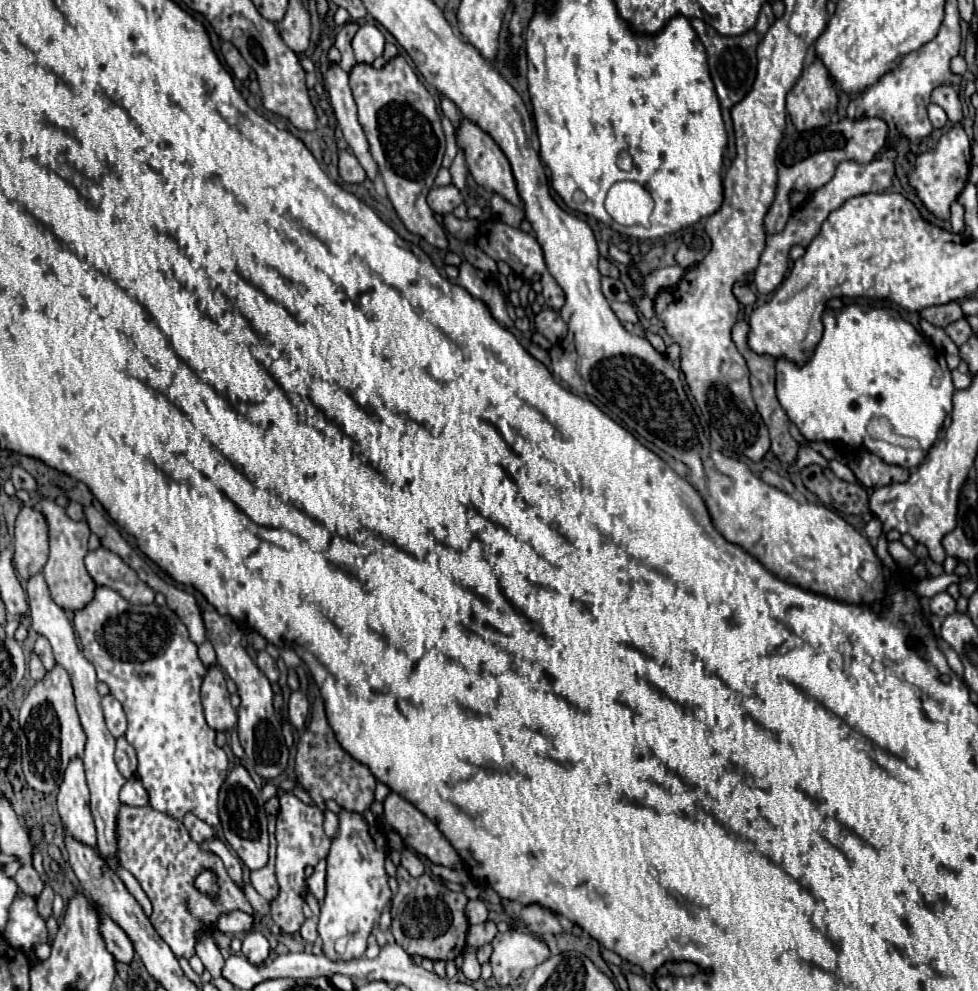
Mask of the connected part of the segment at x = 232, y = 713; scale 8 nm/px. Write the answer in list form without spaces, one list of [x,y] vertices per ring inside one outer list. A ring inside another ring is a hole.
[[[210,667],[204,683],[202,683],[202,705],[206,723],[214,731],[228,733],[238,721],[236,709],[230,705],[230,693],[226,689],[224,675],[218,671],[218,667]]]

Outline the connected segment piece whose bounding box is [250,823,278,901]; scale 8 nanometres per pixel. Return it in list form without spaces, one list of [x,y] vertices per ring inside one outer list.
[[[270,823],[270,861],[264,869],[252,871],[252,875],[250,875],[250,881],[252,881],[254,889],[266,901],[272,901],[278,895],[278,881],[276,881],[276,875],[274,875],[274,863],[276,863],[276,839],[274,839],[272,823]]]

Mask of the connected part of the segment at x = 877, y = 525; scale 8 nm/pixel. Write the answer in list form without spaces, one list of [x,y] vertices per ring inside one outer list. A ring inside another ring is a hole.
[[[877,518],[870,520],[866,524],[864,532],[873,547],[876,546],[878,538],[882,534],[882,529],[883,526],[881,525],[881,522]]]

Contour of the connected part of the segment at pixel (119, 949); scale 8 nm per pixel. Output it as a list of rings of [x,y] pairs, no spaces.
[[[104,917],[100,931],[102,931],[106,947],[114,955],[114,959],[130,965],[134,959],[134,947],[132,947],[132,941],[128,939],[128,935],[120,929],[120,925],[116,925],[112,919]]]

